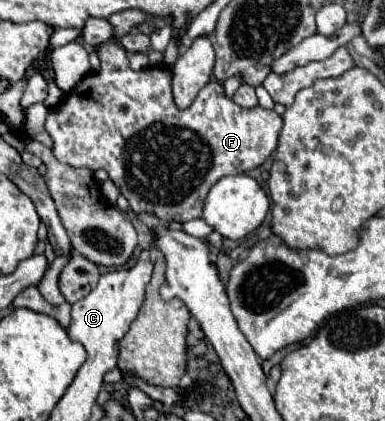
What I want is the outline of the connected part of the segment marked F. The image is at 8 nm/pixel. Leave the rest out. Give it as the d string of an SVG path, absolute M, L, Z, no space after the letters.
M117 41L101 45L99 59L101 71L83 77L65 101L51 109L45 129L53 137L53 153L61 163L71 167L105 169L135 213L145 211L163 221L179 223L197 219L203 213L203 201L215 181L225 175L237 175L259 167L279 143L279 131L283 127L281 115L259 105L253 109L239 107L225 97L223 85L217 81L209 81L193 105L179 111L171 101L171 73L167 67L131 71L127 51Z

